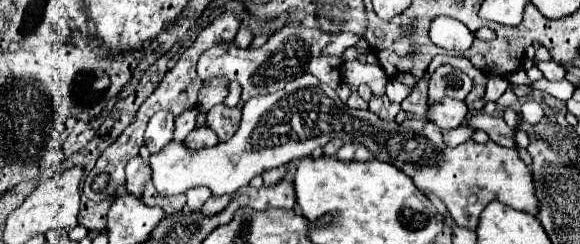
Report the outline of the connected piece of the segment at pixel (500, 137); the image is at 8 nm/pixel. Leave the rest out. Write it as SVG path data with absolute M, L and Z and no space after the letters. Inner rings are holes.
M476 113L472 117L466 119L466 123L470 127L482 129L490 135L490 139L498 145L504 147L516 147L516 129L512 129L502 117L494 117L494 115L486 115L486 113Z

